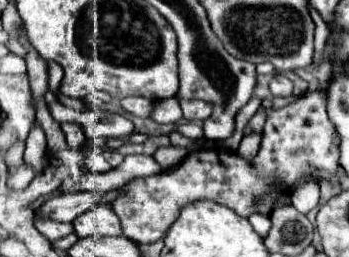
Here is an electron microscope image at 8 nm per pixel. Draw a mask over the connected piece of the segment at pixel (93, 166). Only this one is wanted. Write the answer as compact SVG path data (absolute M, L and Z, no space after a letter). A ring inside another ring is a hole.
M91 155L89 159L85 159L85 165L89 167L91 173L103 173L103 171L111 169L111 165L101 155Z

